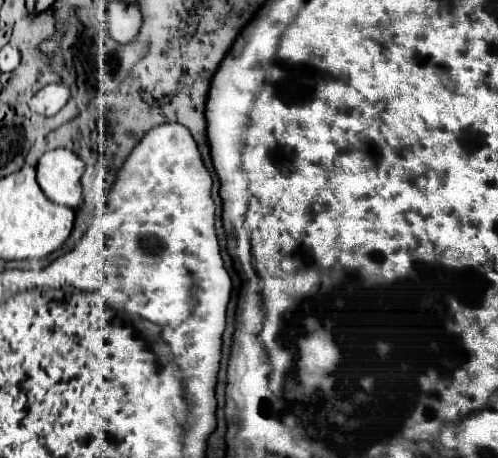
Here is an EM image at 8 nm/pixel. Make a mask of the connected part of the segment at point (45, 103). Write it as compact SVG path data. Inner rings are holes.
M61 82L49 84L49 86L45 86L43 90L39 90L33 96L31 106L33 106L35 112L39 112L43 116L53 116L53 114L57 114L67 104L69 94L71 92L69 92L69 88L65 84L61 84Z

